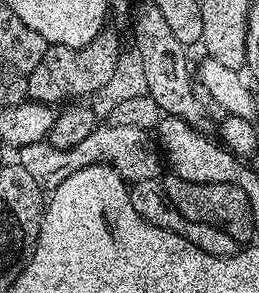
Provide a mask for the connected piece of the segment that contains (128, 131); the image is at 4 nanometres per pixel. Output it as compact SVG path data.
M109 124L99 125L92 132L92 136L87 136L82 143L67 150L56 148L50 141L43 140L21 147L17 154L17 165L22 166L24 172L28 172L28 176L32 176L32 180L36 180L36 184L46 192L52 192L61 182L68 180L68 176L89 166L109 164L130 184L158 178L158 169L163 169L164 166L159 143L152 137L151 131L136 127L114 127Z

